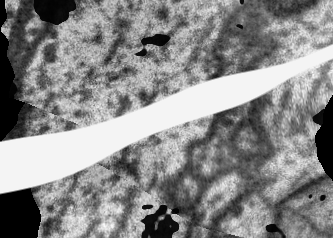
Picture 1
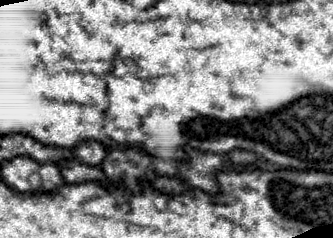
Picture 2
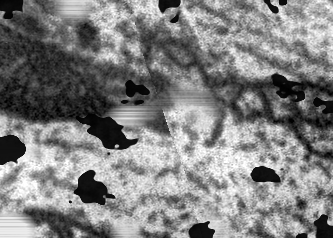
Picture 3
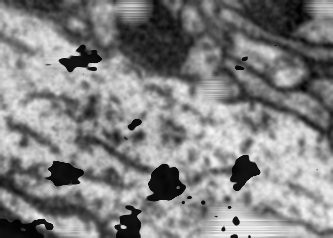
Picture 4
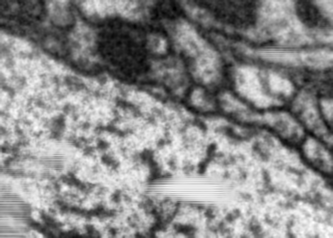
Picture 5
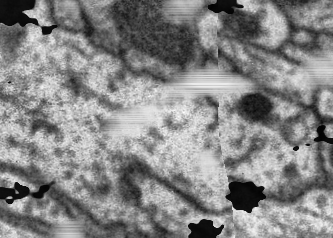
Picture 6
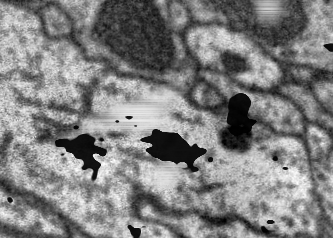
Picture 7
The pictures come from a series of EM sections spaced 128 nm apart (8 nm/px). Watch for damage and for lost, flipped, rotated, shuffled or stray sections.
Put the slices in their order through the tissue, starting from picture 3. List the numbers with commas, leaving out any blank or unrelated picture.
3, 2, 1, 5, 4, 7, 6

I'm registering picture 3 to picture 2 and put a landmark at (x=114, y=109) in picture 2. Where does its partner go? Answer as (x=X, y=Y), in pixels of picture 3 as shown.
(x=210, y=131)

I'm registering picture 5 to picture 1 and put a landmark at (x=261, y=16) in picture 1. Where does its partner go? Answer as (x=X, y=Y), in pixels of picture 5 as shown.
(x=55, y=37)

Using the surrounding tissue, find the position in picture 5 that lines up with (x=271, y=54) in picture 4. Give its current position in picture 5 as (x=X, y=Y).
(x=238, y=63)

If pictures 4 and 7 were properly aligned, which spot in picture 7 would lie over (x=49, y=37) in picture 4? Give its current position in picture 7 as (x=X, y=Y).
(x=36, y=40)

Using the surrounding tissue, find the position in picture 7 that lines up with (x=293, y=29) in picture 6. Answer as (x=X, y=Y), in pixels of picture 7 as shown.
(x=274, y=57)

